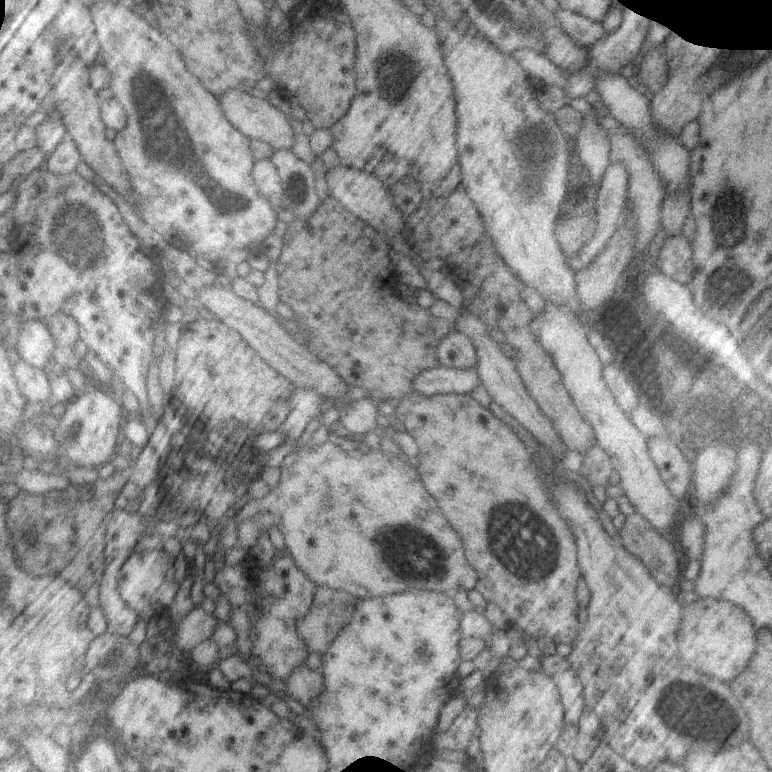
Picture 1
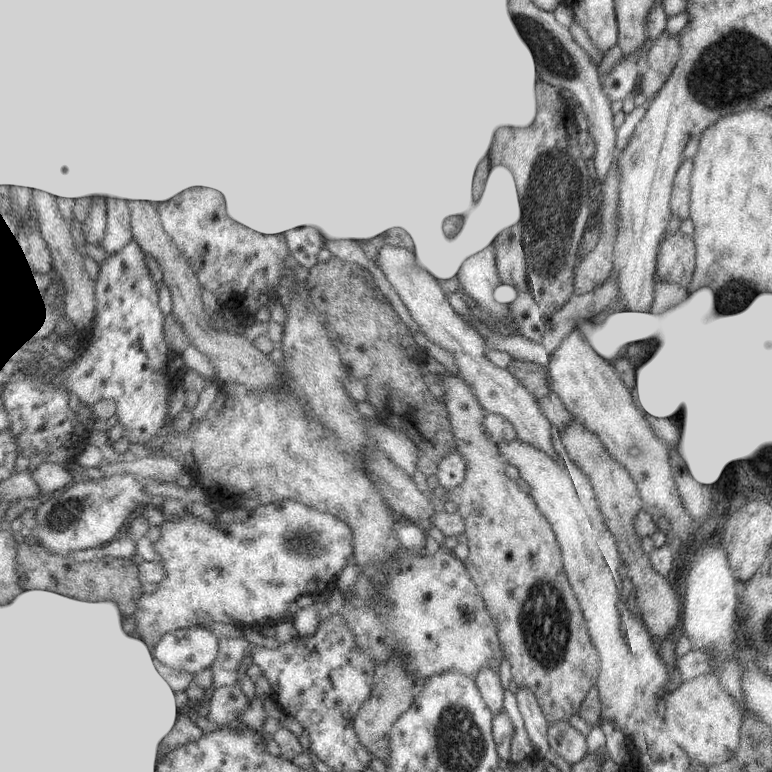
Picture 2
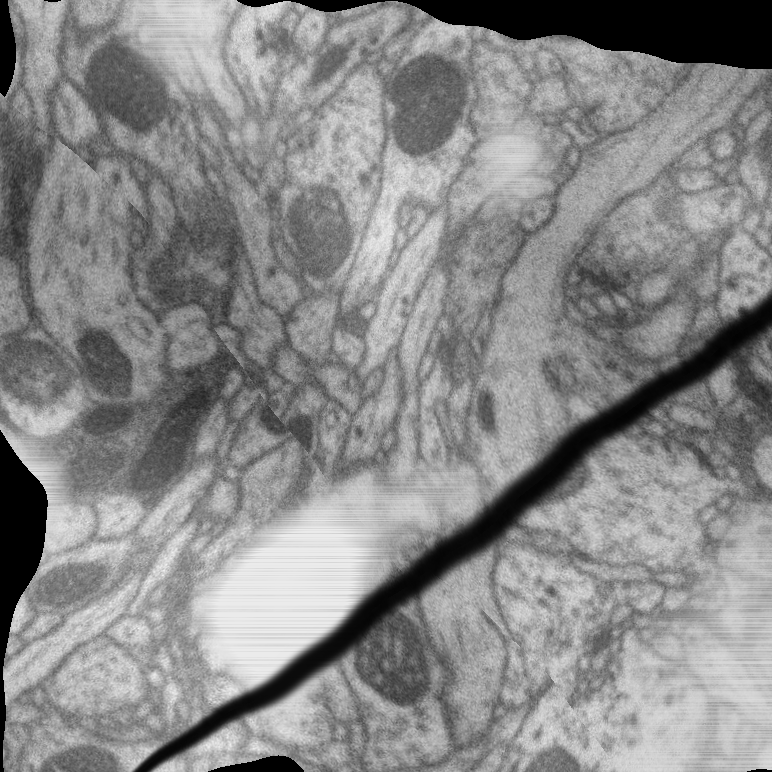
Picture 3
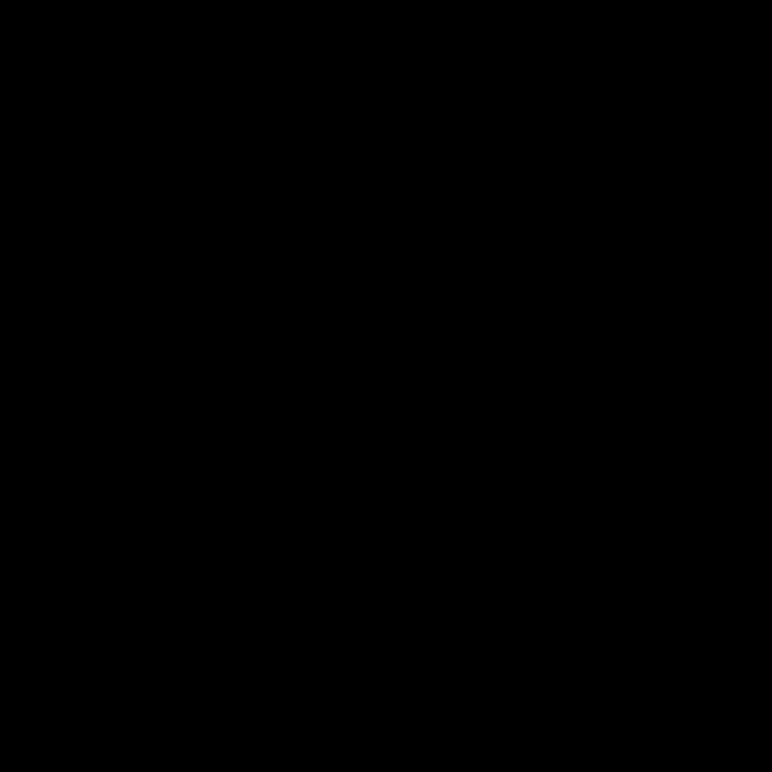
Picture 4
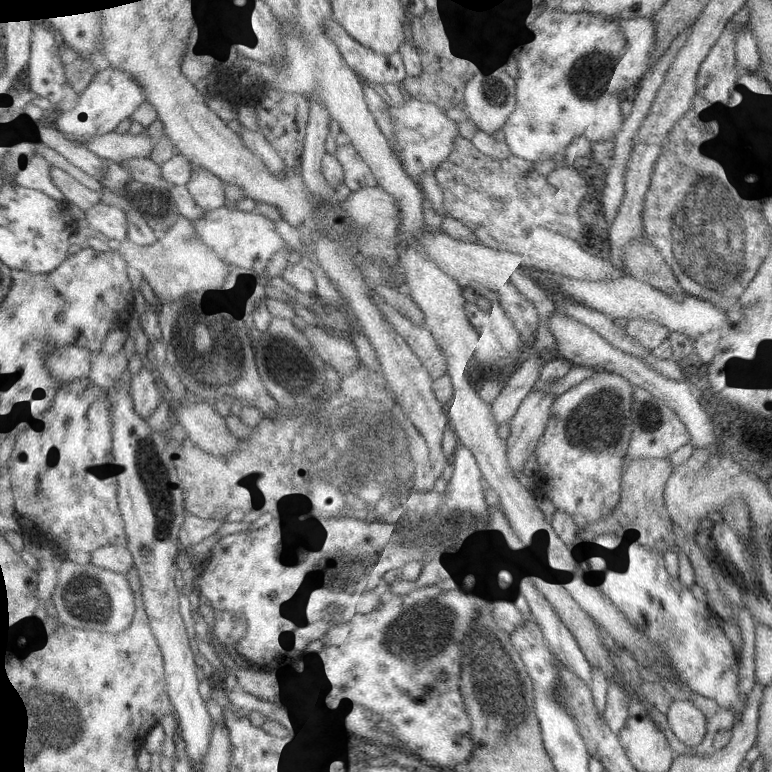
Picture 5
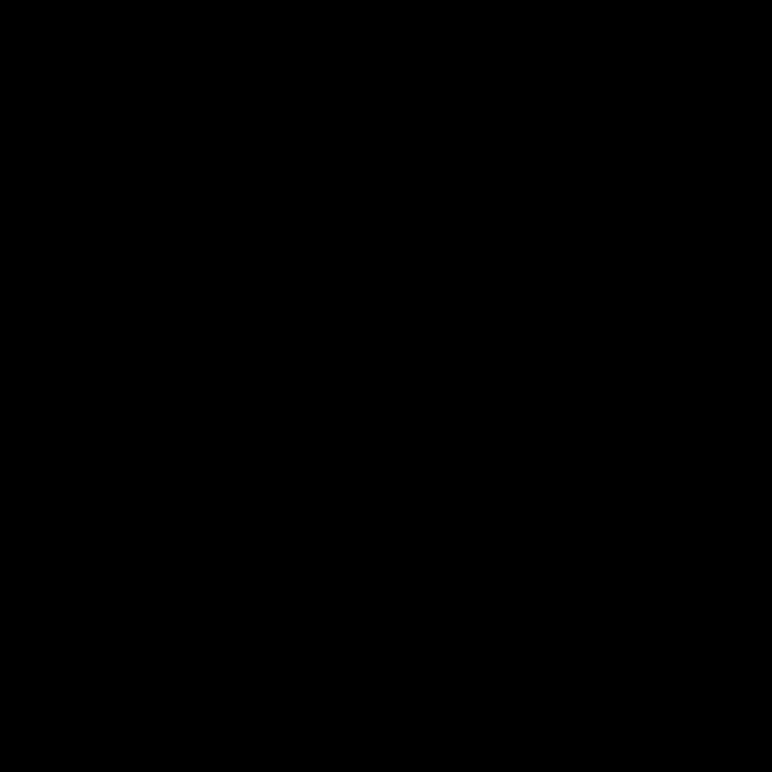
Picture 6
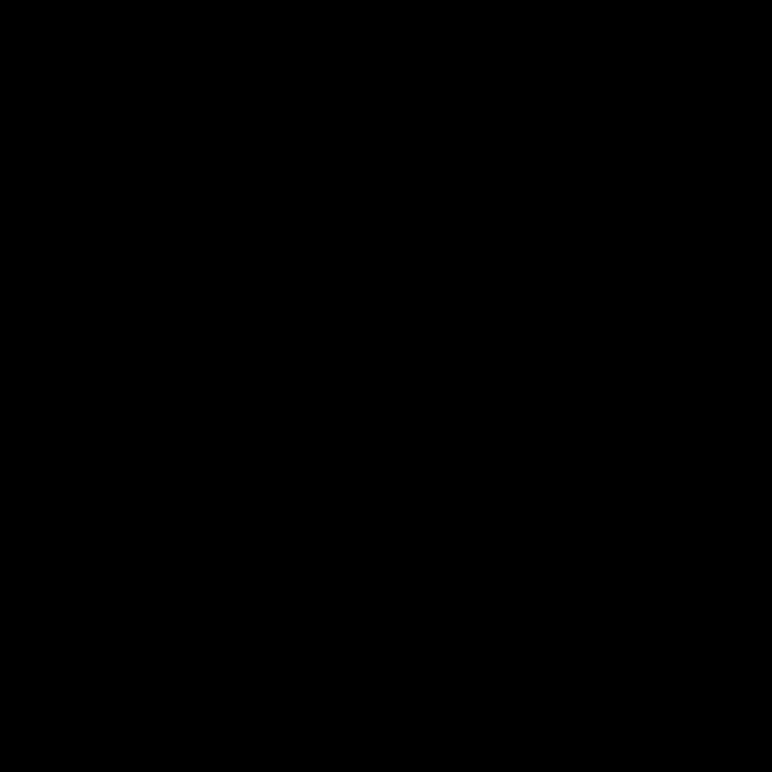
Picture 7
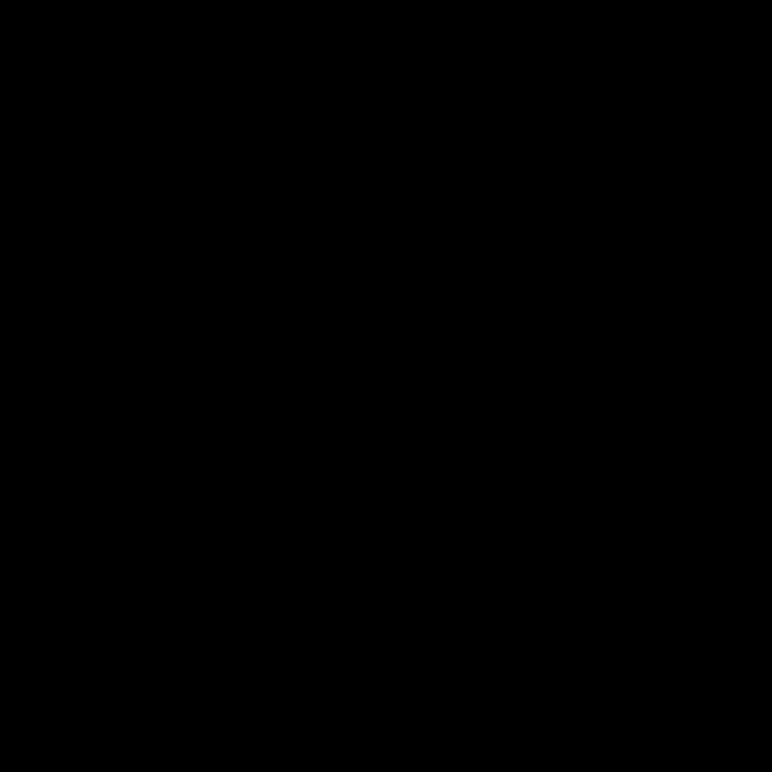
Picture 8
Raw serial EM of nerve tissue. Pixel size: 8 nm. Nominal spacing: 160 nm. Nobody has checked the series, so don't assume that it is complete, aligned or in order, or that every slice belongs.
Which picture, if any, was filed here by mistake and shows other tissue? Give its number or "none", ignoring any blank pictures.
none

